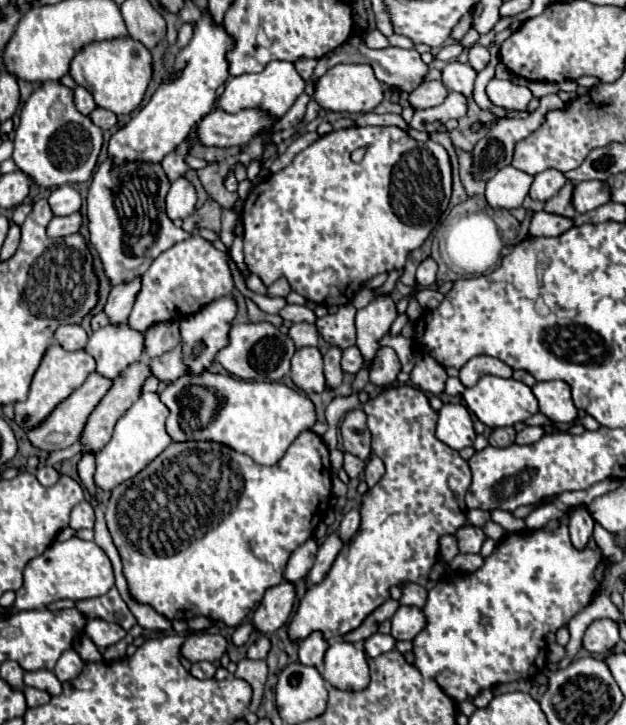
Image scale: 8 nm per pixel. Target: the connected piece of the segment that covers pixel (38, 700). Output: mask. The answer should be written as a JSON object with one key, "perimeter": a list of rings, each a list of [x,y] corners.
{"perimeter":[[[30,686],[24,688],[24,694],[26,694],[26,704],[28,704],[30,708],[36,708],[36,706],[46,704],[46,702],[50,700],[50,694],[48,694],[48,692],[38,690],[38,688],[30,688]]]}

